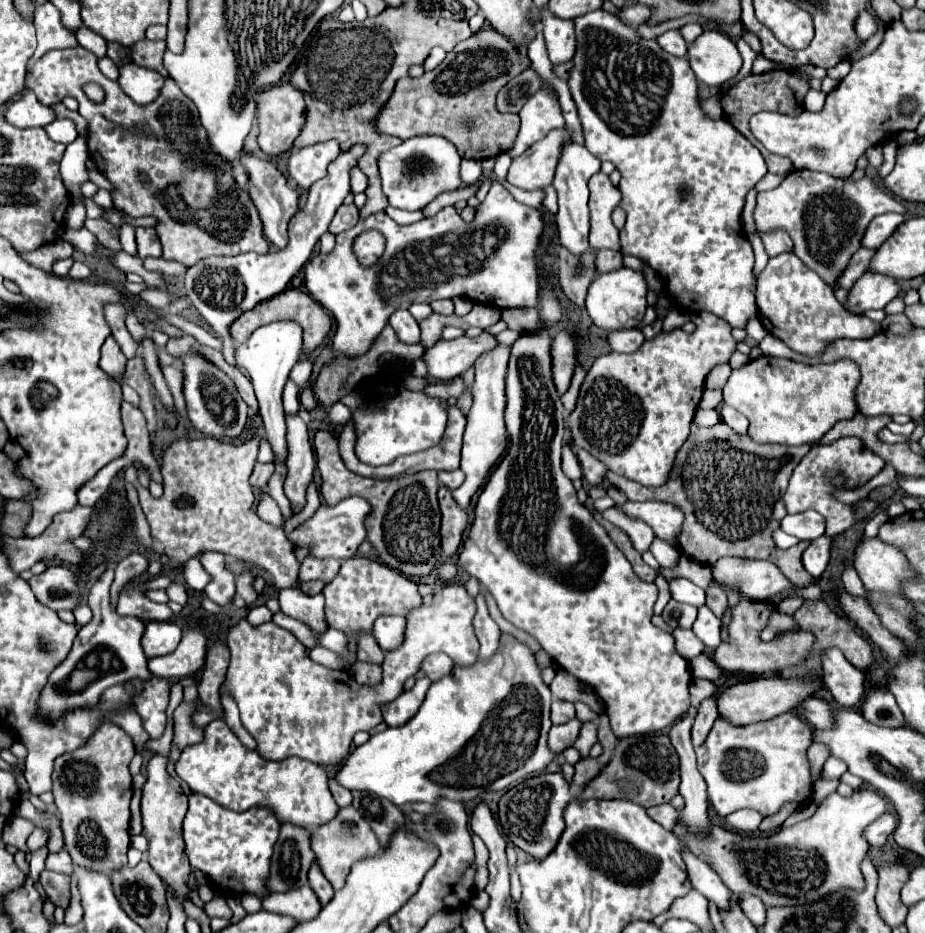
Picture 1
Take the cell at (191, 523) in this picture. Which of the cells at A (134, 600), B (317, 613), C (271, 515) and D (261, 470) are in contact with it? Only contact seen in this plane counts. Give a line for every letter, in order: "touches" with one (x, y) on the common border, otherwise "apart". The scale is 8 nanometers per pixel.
A: apart
B: touches (289, 588)
C: touches (262, 519)
D: touches (249, 477)

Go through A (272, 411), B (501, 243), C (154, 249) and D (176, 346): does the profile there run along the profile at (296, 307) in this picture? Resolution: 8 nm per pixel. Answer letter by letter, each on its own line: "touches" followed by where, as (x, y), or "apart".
A: touches (279, 320)
B: touches (319, 303)
C: apart
D: apart

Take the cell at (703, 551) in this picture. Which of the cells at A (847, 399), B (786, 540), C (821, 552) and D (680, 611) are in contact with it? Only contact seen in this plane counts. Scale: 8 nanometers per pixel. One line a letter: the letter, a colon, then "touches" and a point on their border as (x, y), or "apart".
A: touches (776, 443)
B: touches (778, 546)
C: touches (804, 565)
D: apart

